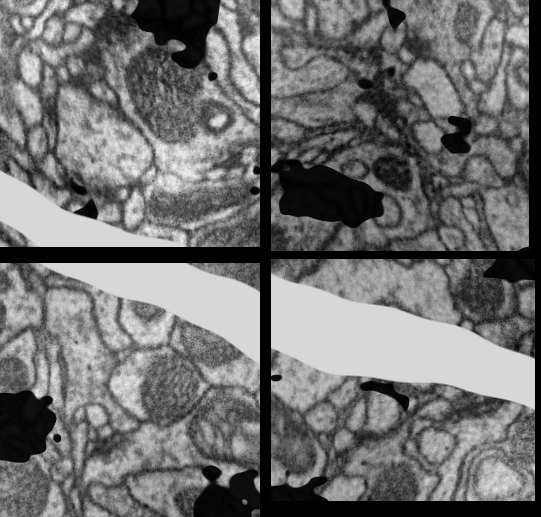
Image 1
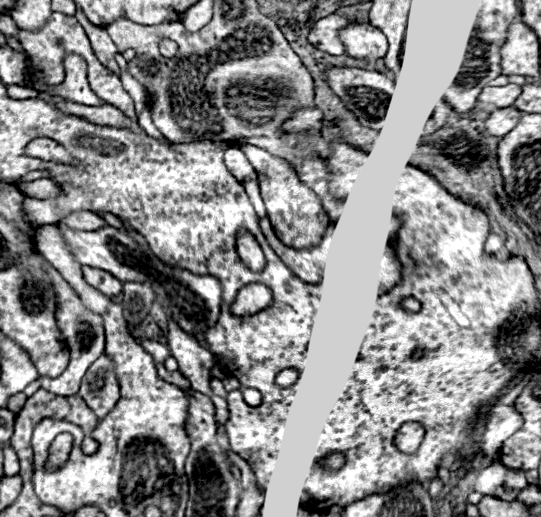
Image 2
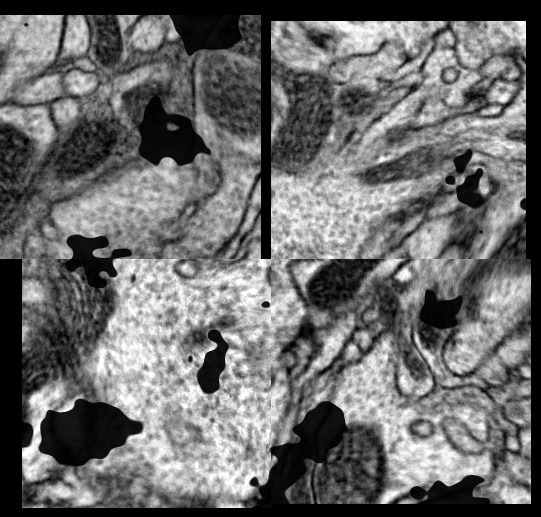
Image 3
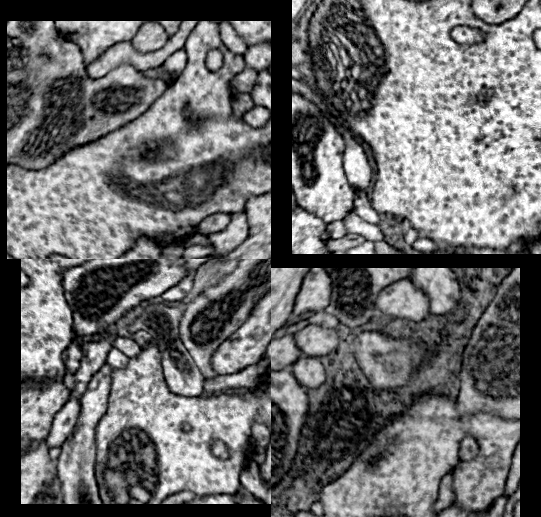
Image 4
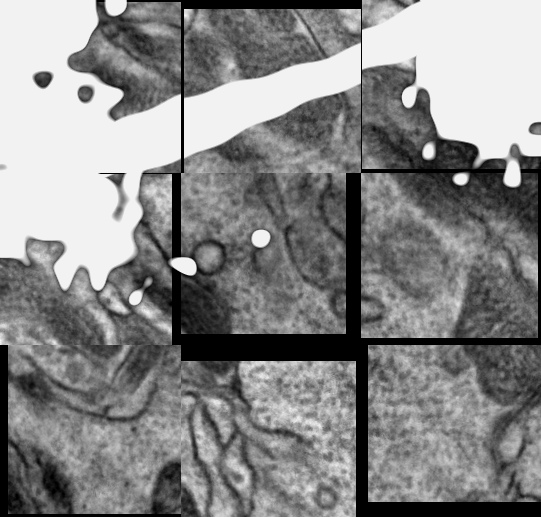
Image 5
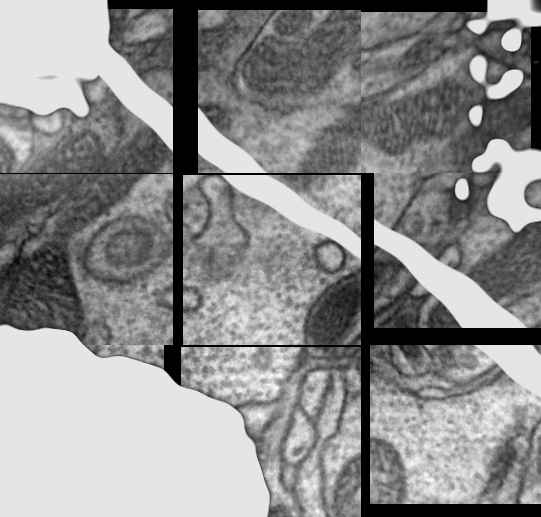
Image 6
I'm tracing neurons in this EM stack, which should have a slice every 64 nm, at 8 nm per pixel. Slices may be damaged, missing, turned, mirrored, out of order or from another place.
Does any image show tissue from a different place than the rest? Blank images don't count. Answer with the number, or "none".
1

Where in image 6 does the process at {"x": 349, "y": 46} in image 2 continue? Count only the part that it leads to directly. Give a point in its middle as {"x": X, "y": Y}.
{"x": 144, "y": 29}

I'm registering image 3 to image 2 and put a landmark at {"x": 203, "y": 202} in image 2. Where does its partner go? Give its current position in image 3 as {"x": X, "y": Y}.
{"x": 289, "y": 235}

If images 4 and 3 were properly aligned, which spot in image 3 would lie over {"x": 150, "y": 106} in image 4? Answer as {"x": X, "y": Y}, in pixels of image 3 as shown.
{"x": 393, "y": 107}

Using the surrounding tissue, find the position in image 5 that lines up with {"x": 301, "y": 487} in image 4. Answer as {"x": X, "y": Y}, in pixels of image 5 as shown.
{"x": 501, "y": 228}

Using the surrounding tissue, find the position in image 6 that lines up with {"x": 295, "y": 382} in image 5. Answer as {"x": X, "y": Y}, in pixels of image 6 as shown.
{"x": 244, "y": 351}

